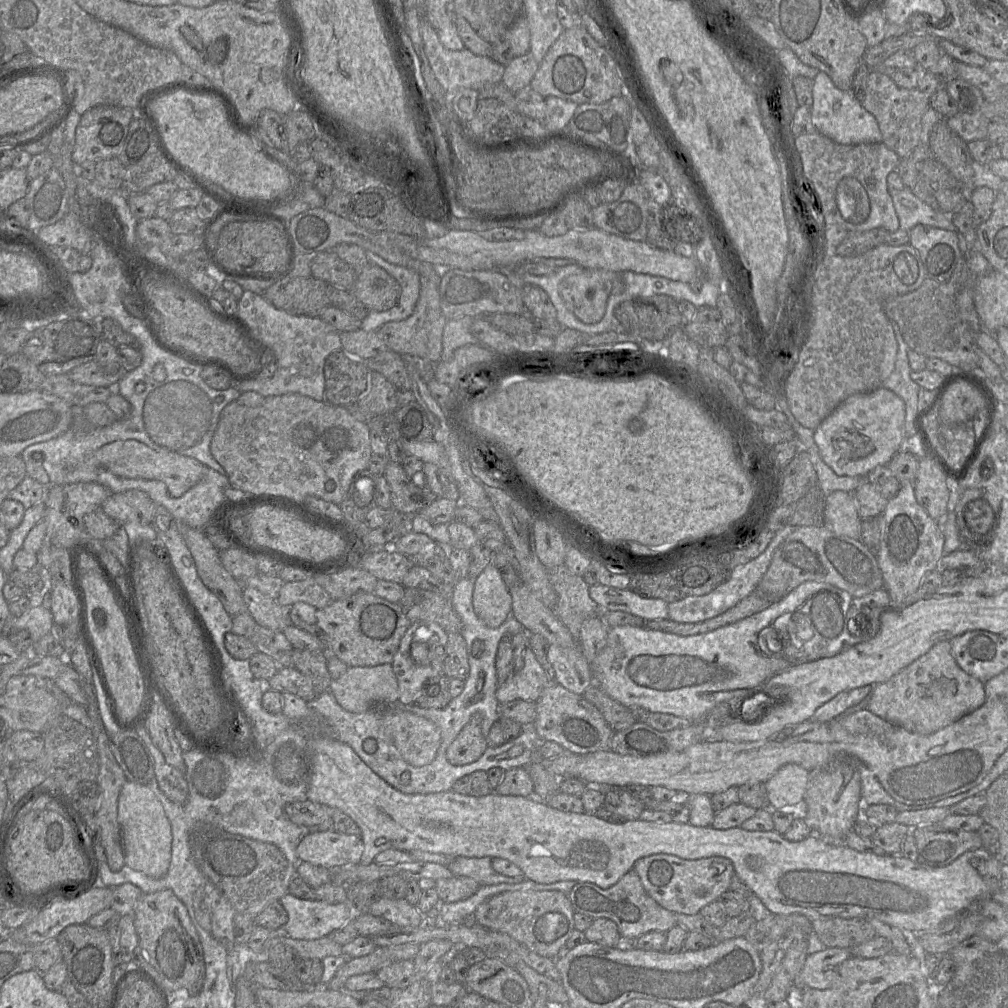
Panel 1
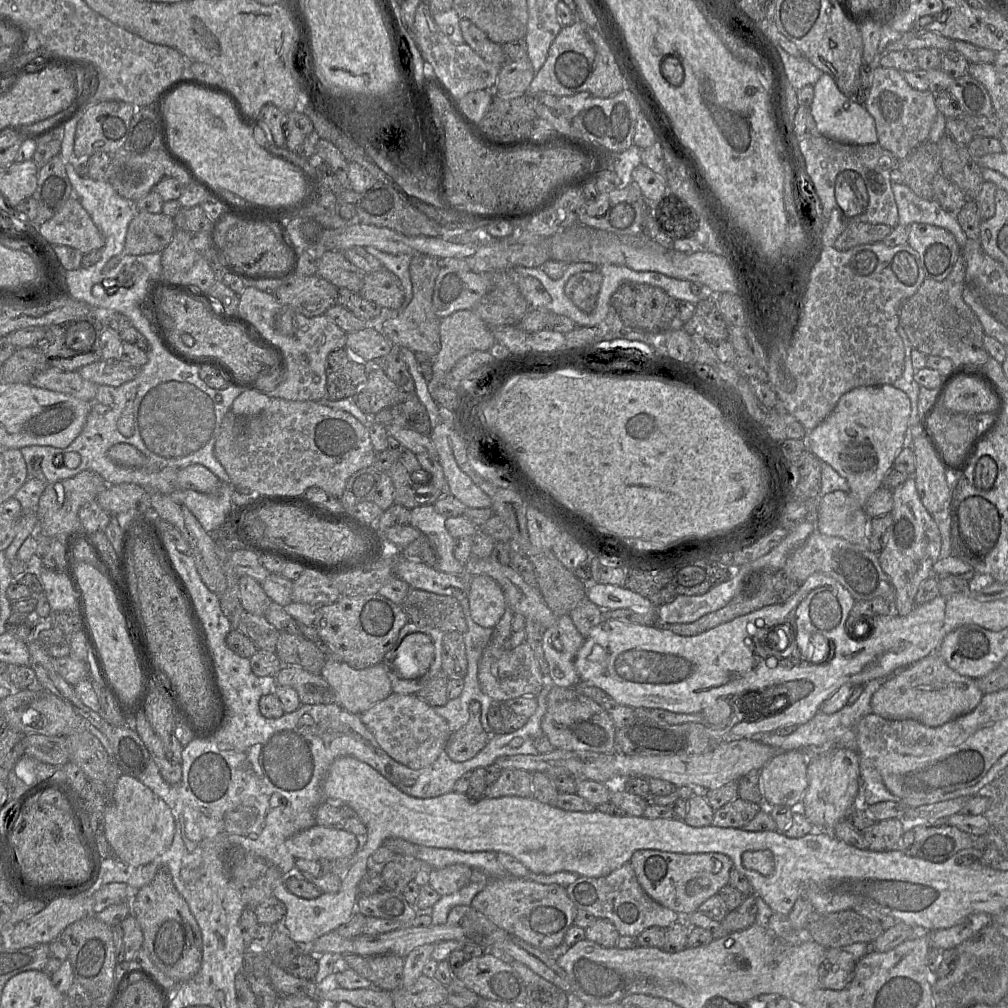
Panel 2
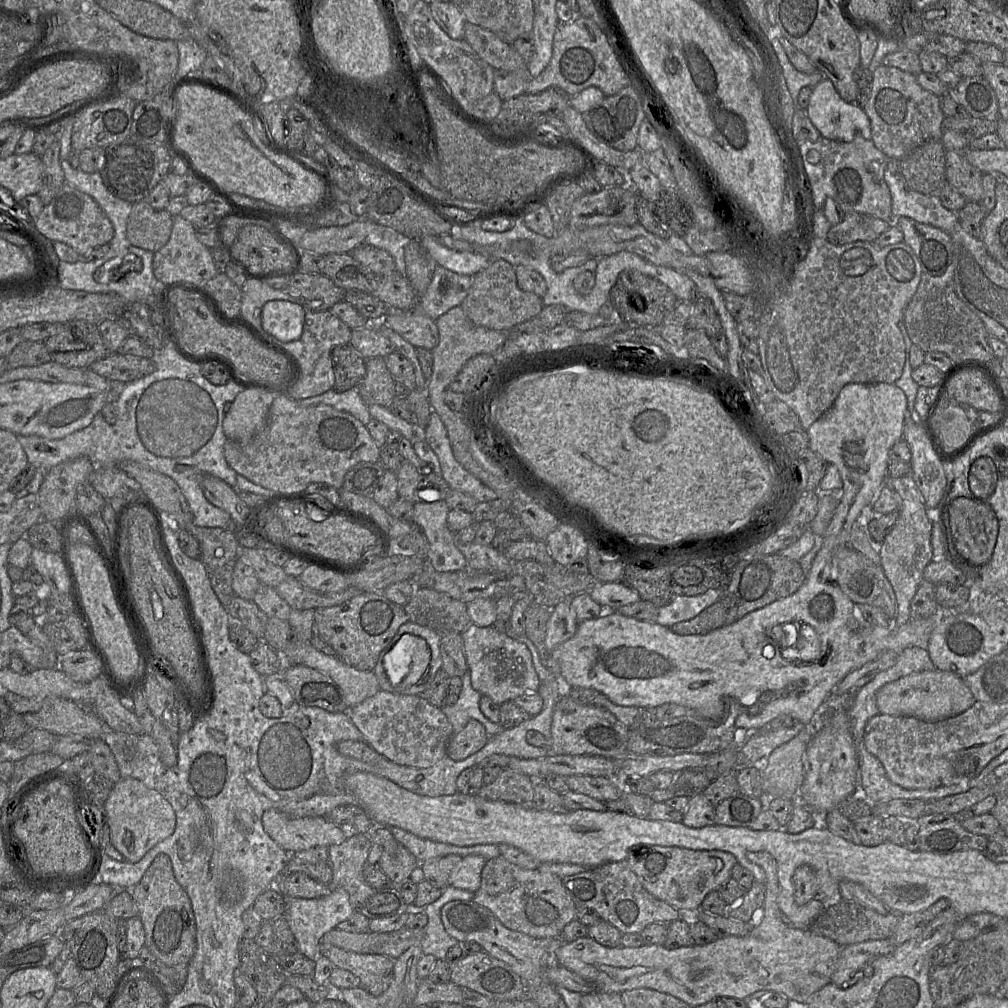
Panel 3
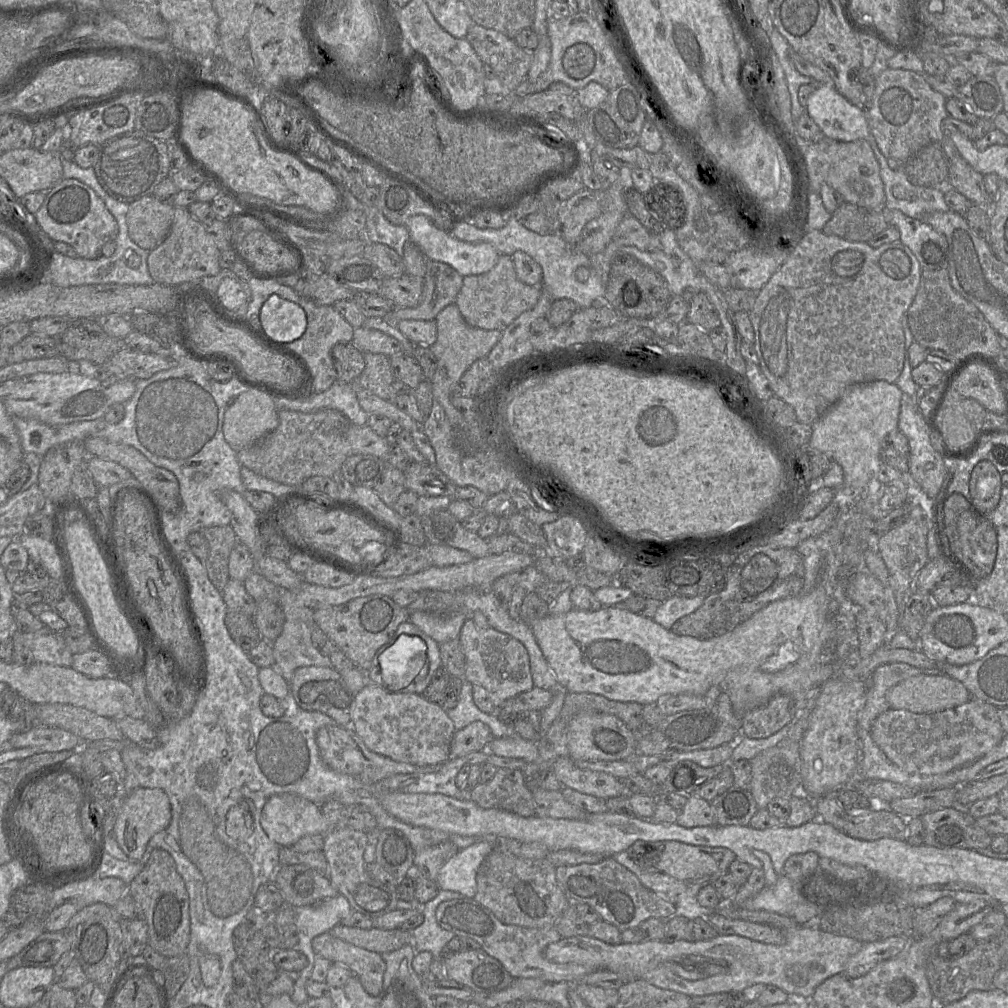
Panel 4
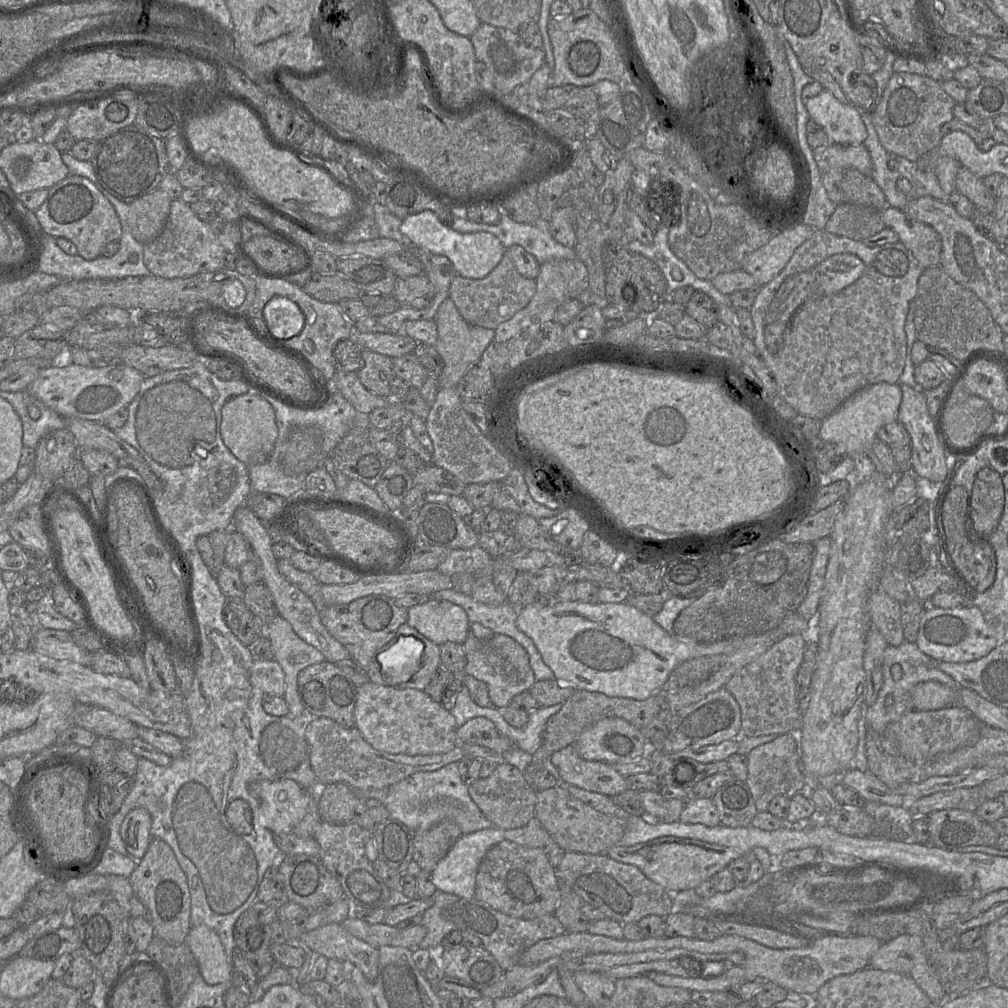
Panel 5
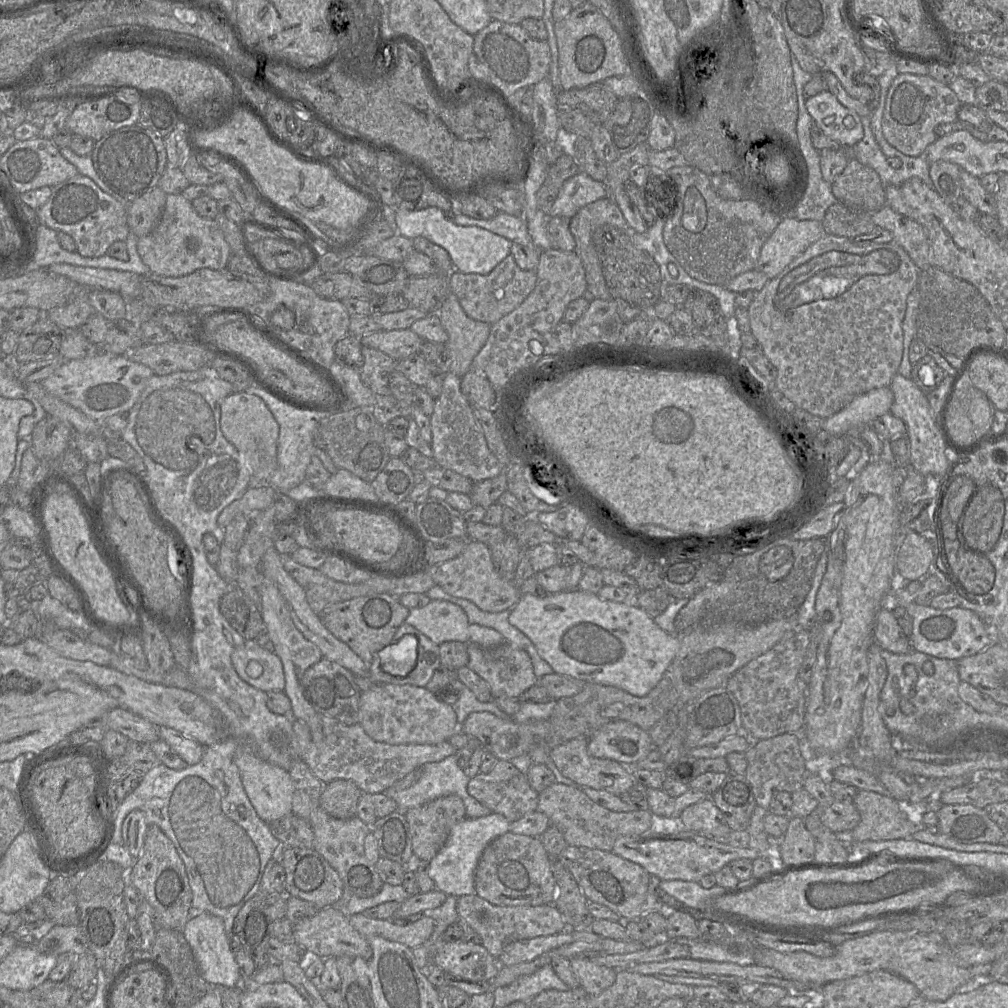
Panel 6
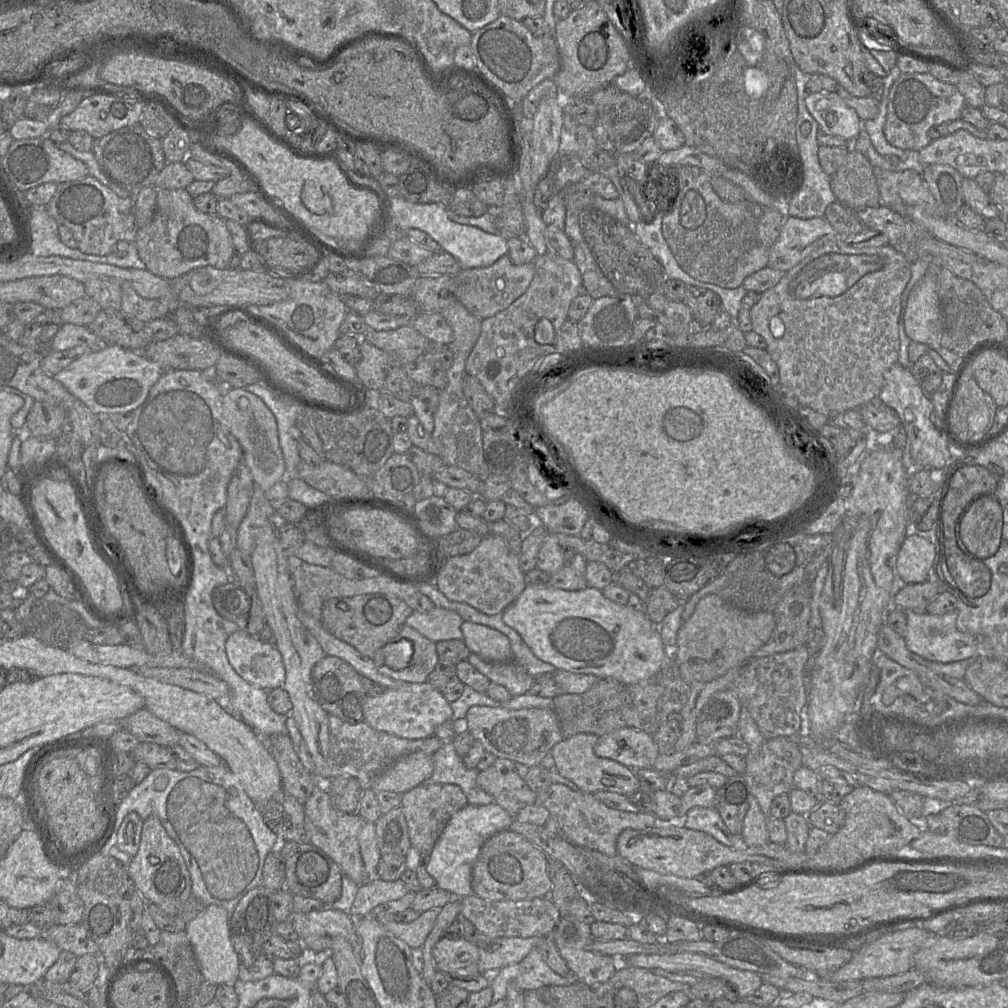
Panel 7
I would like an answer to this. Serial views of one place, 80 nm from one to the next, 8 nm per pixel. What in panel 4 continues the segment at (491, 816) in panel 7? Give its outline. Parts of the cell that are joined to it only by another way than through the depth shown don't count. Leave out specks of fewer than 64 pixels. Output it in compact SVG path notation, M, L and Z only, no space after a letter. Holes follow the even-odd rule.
M479 841L458 850L440 869L435 881L438 887L474 898L477 892L477 870L492 849L493 844Z

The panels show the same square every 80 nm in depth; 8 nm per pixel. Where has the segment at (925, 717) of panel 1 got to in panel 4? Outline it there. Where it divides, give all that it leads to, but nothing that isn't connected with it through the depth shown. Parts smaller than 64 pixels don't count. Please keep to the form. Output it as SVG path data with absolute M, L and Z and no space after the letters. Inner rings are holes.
M945 674L910 677L889 689L886 694L890 709L917 714L954 708L969 702L971 697L961 682Z

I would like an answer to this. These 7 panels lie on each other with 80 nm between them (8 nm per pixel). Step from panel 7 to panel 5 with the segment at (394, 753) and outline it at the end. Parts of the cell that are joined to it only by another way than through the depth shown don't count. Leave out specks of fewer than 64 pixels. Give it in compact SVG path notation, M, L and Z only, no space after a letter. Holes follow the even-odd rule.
M327 717L312 721L305 731L310 747L310 764L322 785L336 782L348 784L357 791L383 789L420 771L435 771L467 755L456 745L443 754L416 755L390 754L373 748L356 728L345 728Z

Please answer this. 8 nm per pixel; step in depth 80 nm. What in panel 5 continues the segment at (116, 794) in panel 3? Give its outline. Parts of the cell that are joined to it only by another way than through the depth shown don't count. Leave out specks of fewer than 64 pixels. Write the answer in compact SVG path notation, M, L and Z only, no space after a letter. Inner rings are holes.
M135 808L124 818L120 835L128 852L128 857L141 859L151 840L151 816L145 808Z

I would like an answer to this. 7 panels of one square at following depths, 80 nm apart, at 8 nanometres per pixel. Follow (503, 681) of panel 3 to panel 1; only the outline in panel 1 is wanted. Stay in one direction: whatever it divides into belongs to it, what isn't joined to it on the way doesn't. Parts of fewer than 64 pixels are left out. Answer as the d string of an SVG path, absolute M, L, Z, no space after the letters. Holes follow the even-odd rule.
M530 647L525 648L523 658L523 668L497 686L495 697L500 704L516 699L535 702L546 686L545 671Z

